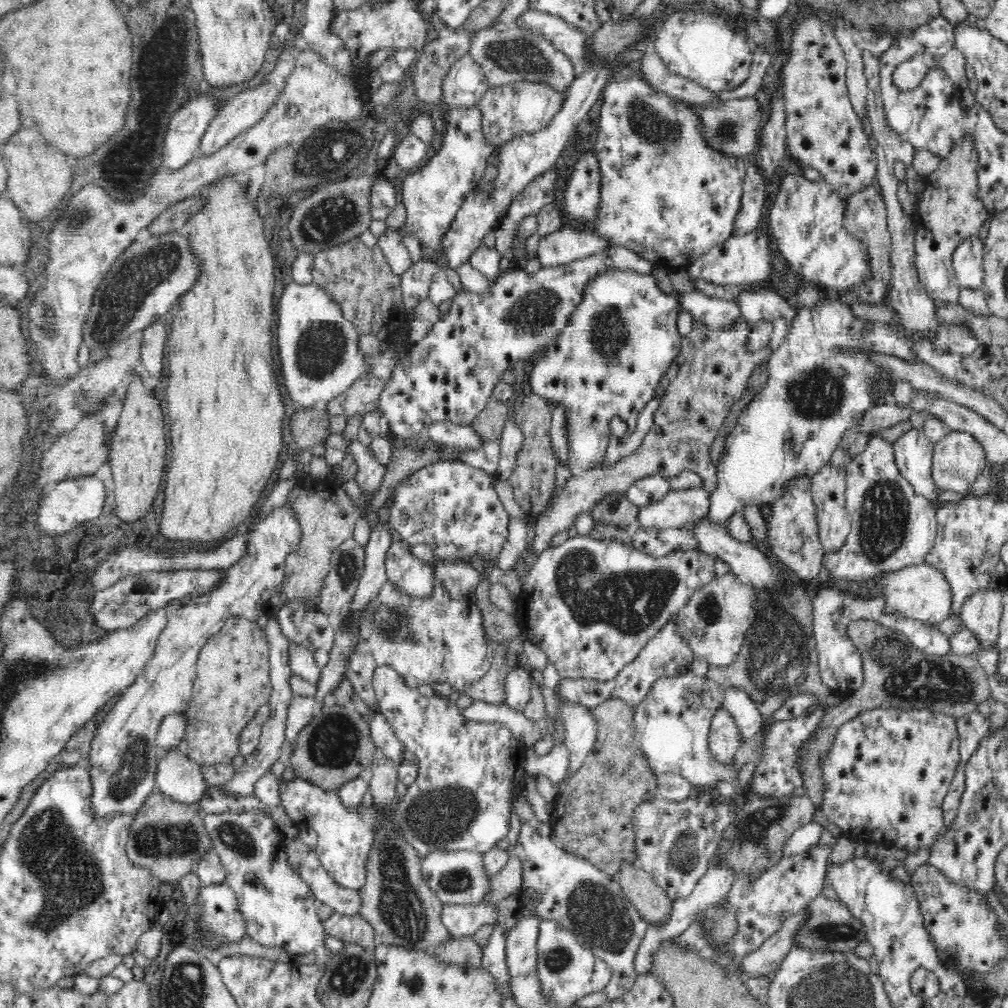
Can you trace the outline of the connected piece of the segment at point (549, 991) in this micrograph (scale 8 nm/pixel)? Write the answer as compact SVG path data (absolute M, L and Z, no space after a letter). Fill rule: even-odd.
M540 920L537 939L537 962L546 997L558 1004L575 1004L581 999L604 989L609 984L612 969L604 960L584 949L574 934L552 920Z

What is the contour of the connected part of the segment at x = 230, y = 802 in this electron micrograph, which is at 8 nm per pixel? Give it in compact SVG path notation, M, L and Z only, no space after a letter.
M207 785L200 798L195 801L199 812L202 815L218 814L218 812L230 812L240 811L242 808L256 808L262 806L262 808L269 808L264 802L262 802L255 793L250 795L240 794L239 792L233 792L229 788L225 788L225 785Z

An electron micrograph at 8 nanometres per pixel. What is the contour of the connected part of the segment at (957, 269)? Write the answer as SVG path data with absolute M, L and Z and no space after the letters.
M971 234L952 252L951 265L961 286L980 289L983 280L983 242L979 234Z

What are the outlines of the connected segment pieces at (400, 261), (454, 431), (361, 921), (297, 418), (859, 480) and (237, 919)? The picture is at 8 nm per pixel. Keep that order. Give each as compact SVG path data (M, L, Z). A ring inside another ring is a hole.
M387 226L377 238L377 245L391 270L401 276L402 272L410 266L412 258L408 248L404 246L403 233L400 230Z
M432 421L424 426L422 434L433 445L446 445L453 447L469 446L470 450L478 450L479 439L475 436L470 425L462 426L450 421Z
M334 912L330 920L323 923L323 929L330 935L340 941L360 941L362 945L375 946L377 939L375 937L370 921L361 916L354 918L346 915L340 916Z
M297 408L290 418L290 432L299 451L325 443L329 433L328 414L325 410Z
M883 430L874 431L866 442L866 448L852 457L852 461L844 466L845 470L845 502L851 514L851 531L841 546L832 552L823 552L823 567L838 579L864 581L875 576L902 571L904 568L923 563L932 552L938 534L937 511L929 501L918 495L915 488L898 467L897 453L894 443L888 442L882 434Z
M226 880L202 887L201 902L206 913L206 925L212 933L238 942L245 934L245 923L239 910L236 893Z

